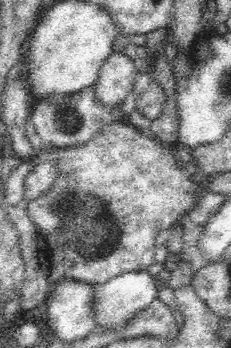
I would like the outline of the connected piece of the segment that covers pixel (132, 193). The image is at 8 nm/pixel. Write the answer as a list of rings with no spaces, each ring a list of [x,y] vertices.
[[[116,120],[109,125],[103,125],[99,132],[95,133],[87,142],[80,145],[73,145],[67,148],[43,149],[35,157],[35,160],[53,160],[60,169],[58,178],[48,192],[37,196],[36,199],[29,201],[26,206],[26,214],[29,219],[39,227],[39,233],[46,240],[46,235],[55,232],[55,248],[62,250],[64,259],[64,276],[63,278],[72,281],[86,282],[91,285],[100,285],[107,282],[110,278],[119,276],[119,274],[131,271],[145,271],[148,266],[151,266],[154,261],[156,251],[155,237],[161,230],[173,228],[182,218],[193,208],[195,201],[199,200],[203,195],[203,182],[199,177],[191,178],[183,170],[183,163],[176,155],[176,148],[170,144],[161,144],[153,137],[144,135],[139,132],[134,126],[131,126],[126,121]]]

